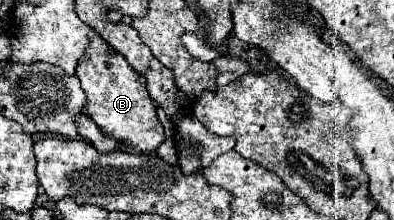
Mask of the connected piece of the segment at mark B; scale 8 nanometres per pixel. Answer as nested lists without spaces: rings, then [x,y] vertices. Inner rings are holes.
[[[90,32],[88,52],[78,62],[76,76],[82,82],[82,88],[88,96],[86,114],[100,126],[102,134],[118,140],[124,148],[138,152],[152,152],[164,142],[164,128],[156,116],[156,106],[150,100],[148,90],[140,84],[138,74],[130,64],[114,52],[98,32]]]

